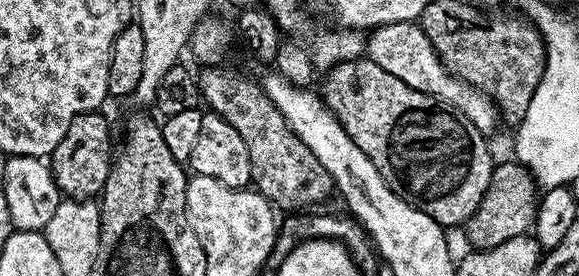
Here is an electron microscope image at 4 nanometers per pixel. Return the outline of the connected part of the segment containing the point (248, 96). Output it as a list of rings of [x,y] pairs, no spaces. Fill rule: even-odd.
[[[209,65],[205,72],[199,75],[200,98],[206,103],[209,102],[208,110],[212,114],[223,117],[239,137],[243,137],[243,145],[247,145],[247,157],[251,161],[251,183],[264,199],[268,199],[274,208],[282,209],[285,213],[300,212],[302,209],[312,208],[312,203],[321,203],[329,194],[334,194],[335,188],[333,178],[319,165],[319,157],[299,141],[299,137],[287,125],[283,113],[275,109],[271,97],[265,95],[264,86],[253,79],[248,79],[245,75],[240,75],[237,71],[232,71],[229,67],[219,67],[220,65]]]

